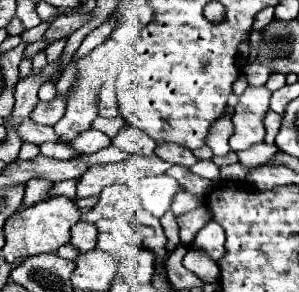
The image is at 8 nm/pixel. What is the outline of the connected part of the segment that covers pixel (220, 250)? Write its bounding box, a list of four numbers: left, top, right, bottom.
[193,220,225,260]

